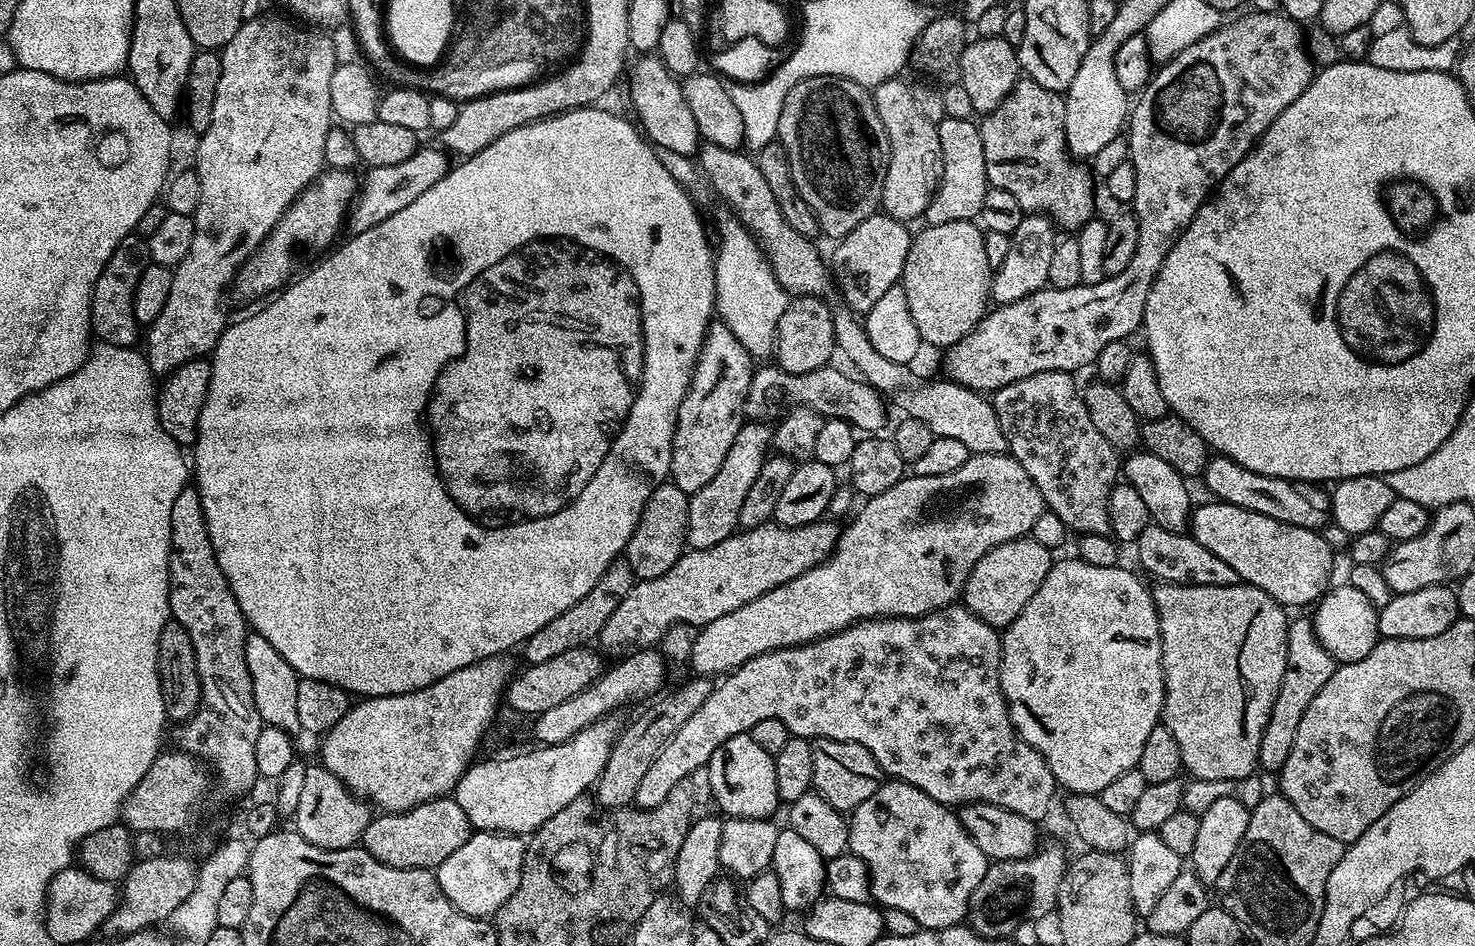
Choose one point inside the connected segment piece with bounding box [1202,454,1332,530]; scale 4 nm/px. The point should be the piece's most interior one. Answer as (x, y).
(1297, 502)

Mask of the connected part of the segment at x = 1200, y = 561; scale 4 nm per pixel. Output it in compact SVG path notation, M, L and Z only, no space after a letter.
M1150 522L1142 534L1138 534L1134 545L1136 556L1140 564L1156 576L1157 581L1165 584L1193 584L1194 586L1230 586L1241 583L1237 572L1227 563L1218 558L1206 546L1202 546L1192 535L1184 532L1171 532L1163 529L1162 526Z

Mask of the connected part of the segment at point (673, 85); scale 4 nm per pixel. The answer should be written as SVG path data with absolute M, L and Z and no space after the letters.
M644 54L639 59L633 68L631 65L630 76L632 72L632 104L636 107L635 119L643 135L657 149L665 148L676 156L695 157L702 141L698 125L694 122L694 114L690 114L690 106L686 104L681 81L668 71L659 55Z

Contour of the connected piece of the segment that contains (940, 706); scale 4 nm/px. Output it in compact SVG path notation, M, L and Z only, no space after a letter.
M957 602L925 616L859 620L846 630L811 640L809 644L758 654L758 658L750 658L741 668L727 673L713 687L710 698L682 722L678 734L666 742L642 777L635 807L647 810L662 806L670 790L681 787L696 770L708 765L714 750L726 738L747 734L765 718L778 718L792 736L830 738L866 746L885 777L913 784L939 804L993 804L1022 814L1022 818L1043 821L1058 785L1038 750L1031 748L1012 724L1008 703L1000 689L1001 639L997 629Z

